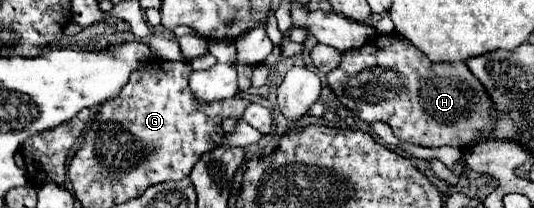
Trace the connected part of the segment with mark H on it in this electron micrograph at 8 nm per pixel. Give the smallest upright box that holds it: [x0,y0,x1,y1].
[326,34,494,148]

